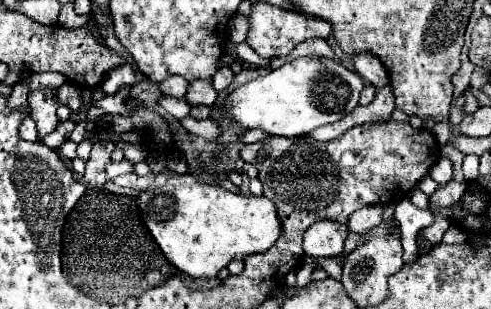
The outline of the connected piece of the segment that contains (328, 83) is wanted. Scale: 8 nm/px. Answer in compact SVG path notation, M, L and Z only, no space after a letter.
M315 55L301 57L237 87L231 97L227 97L225 111L235 119L235 123L247 129L257 127L269 135L299 137L351 113L359 103L363 87L363 79L337 61Z

